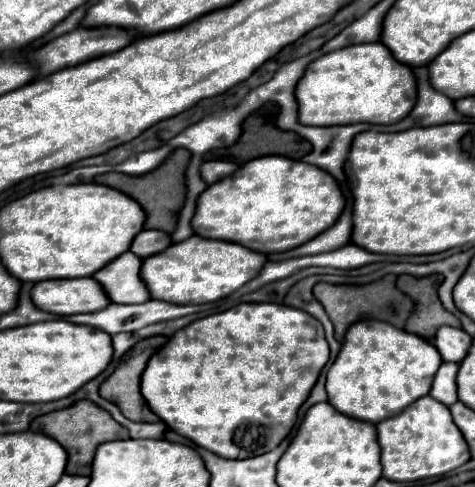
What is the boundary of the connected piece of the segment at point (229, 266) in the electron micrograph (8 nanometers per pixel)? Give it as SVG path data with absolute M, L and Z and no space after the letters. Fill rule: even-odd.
M193 234L189 240L171 244L169 250L143 260L141 274L151 292L151 298L173 300L173 304L205 304L225 298L253 280L263 264L265 254L249 250L235 242L211 240Z

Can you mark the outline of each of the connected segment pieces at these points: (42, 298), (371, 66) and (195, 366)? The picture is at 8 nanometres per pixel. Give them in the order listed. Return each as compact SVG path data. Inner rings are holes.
M95 278L43 280L33 286L31 298L37 308L63 316L97 312L111 304L103 286Z
M383 42L355 44L313 60L297 84L295 96L299 102L299 118L307 126L335 126L335 124L353 124L353 122L391 124L405 118L415 108L417 80L413 70L407 64L397 62Z
M245 302L231 308L231 310L195 320L189 326L177 330L169 338L169 342L151 356L147 368L141 376L141 394L147 400L149 408L177 434L193 440L197 446L201 446L201 448L205 448L205 450L209 450L209 452L213 452L221 458L245 460L245 458L253 458L253 456L259 456L259 454L265 454L265 452L273 450L291 432L291 428L295 426L295 420L297 420L297 410L307 400L313 384L317 382L317 376L319 376L321 368L327 364L327 360L329 360L329 346L327 346L321 324L317 324L317 320L313 320L313 316L309 316L307 312L301 312L297 308L283 306L283 304Z

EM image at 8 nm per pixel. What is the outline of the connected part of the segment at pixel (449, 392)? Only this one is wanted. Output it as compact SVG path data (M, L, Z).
M443 362L435 374L433 386L431 386L431 396L445 406L451 406L457 402L457 370L459 366L455 362Z

